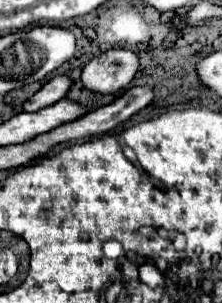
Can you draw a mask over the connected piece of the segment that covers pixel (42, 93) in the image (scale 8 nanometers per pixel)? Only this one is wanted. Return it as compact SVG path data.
M65 75L53 77L53 79L47 81L31 99L27 99L27 101L23 103L23 111L39 111L39 109L43 109L43 107L49 107L49 105L61 101L61 99L67 95L69 85L71 85L69 77L65 77Z

